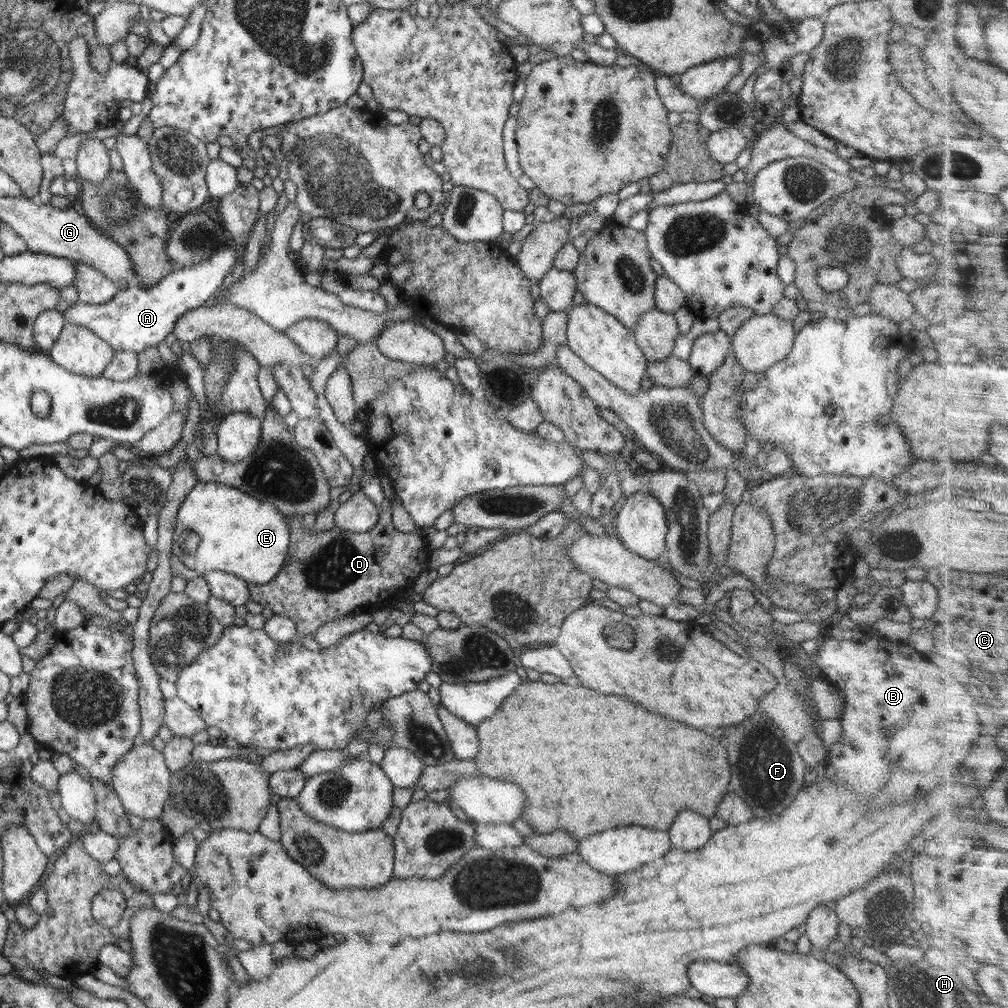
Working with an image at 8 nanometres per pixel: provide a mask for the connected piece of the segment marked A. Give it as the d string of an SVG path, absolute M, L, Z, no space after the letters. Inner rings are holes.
M226 243L213 252L205 261L197 262L189 267L182 267L177 271L164 275L155 285L149 287L141 287L137 279L134 279L127 288L118 292L105 303L102 304L86 304L77 302L67 308L63 313L65 318L72 321L74 324L84 325L89 331L92 331L96 336L105 340L114 351L134 352L136 354L144 352L146 348L157 346L162 342L170 332L173 332L175 322L188 310L198 308L210 298L217 294L218 288L224 282L224 278L238 264L237 251L232 243Z

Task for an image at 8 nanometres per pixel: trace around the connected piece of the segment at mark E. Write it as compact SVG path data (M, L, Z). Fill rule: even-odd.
M197 481L195 485L176 515L171 548L173 554L182 564L200 574L213 570L227 572L252 586L270 582L281 569L290 544L285 515L278 513L272 504L254 499L227 484Z

